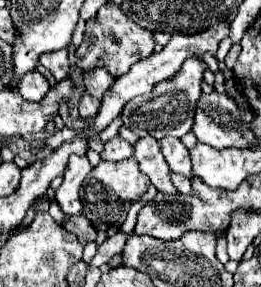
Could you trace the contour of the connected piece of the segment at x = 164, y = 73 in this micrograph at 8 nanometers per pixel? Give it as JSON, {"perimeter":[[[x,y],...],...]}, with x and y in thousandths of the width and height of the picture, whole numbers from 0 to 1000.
{"perimeter":[[[820,80],[820,87],[805,87],[805,94],[797,94],[789,108],[774,108],[774,115],[743,115],[743,122],[659,122],[659,136],[644,143],[644,157],[636,157],[613,185],[582,185],[582,199],[559,199],[559,206],[529,213],[521,226],[498,233],[490,254],[475,254],[475,268],[452,268],[452,275],[444,275],[444,296],[429,296],[429,338],[398,338],[375,408],[337,415],[337,429],[360,443],[368,463],[398,456],[398,449],[429,429],[429,415],[467,387],[467,373],[475,373],[506,338],[521,338],[521,331],[567,331],[567,324],[590,310],[598,289],[636,282],[644,268],[667,268],[667,261],[682,254],[690,226],[697,226],[720,199],[743,199],[743,192],[774,199],[774,192],[789,192],[789,185],[828,192],[835,150],[843,150],[858,129],[874,129],[874,115],[881,115],[881,80]]]}

